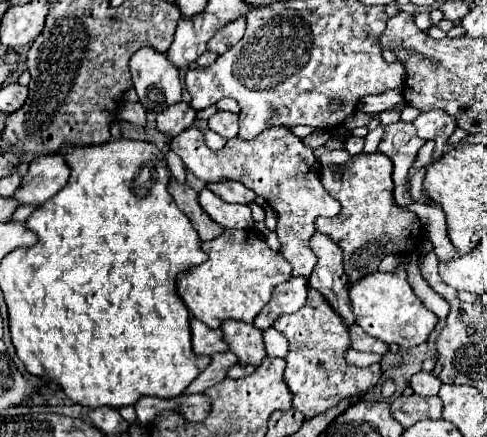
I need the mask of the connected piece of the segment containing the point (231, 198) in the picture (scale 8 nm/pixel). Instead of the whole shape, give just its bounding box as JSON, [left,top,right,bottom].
[207,182,255,204]

